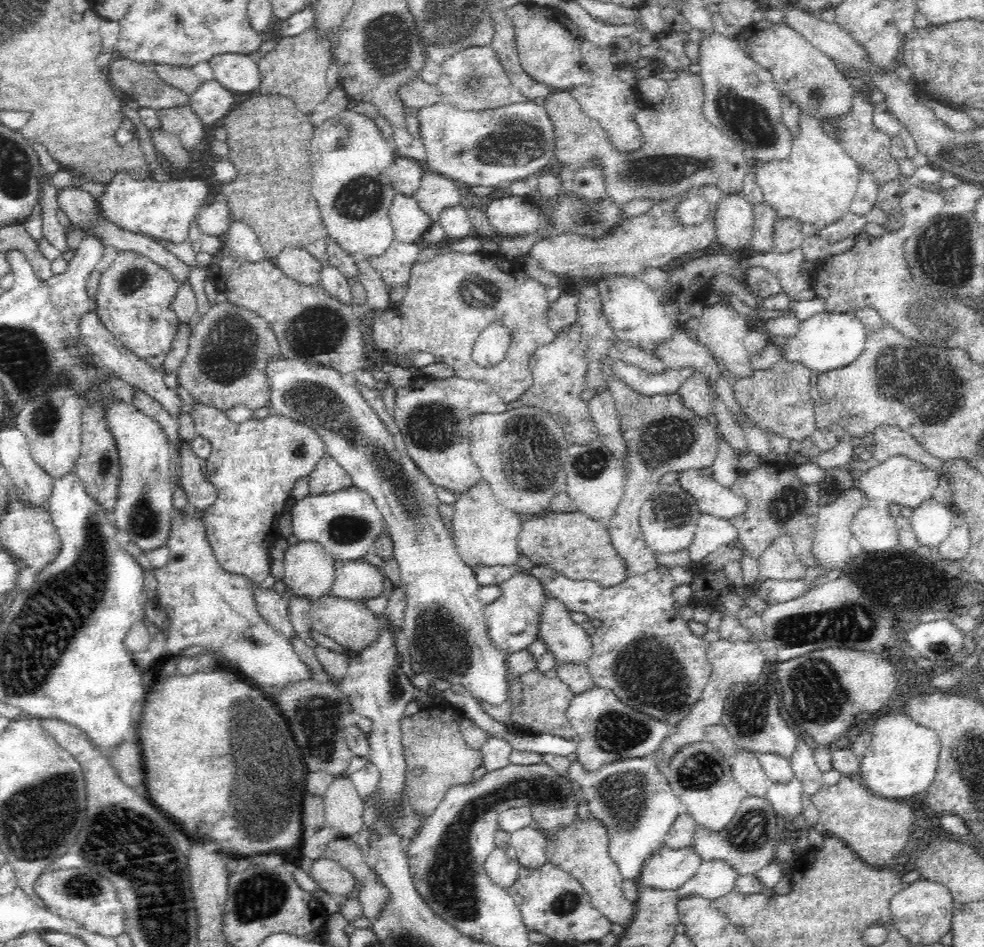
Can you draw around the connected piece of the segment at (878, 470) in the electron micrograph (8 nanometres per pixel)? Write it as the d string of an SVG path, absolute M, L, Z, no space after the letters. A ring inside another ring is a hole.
M892 456L880 464L870 466L868 472L862 472L854 486L858 488L858 492L862 492L864 498L888 500L900 506L918 508L922 502L932 500L932 494L938 488L938 472L920 462L914 462L910 456Z

